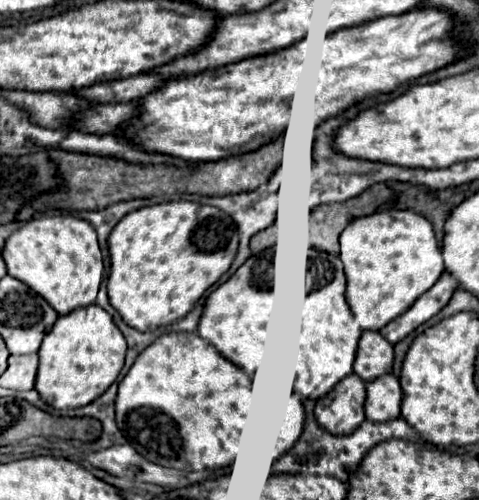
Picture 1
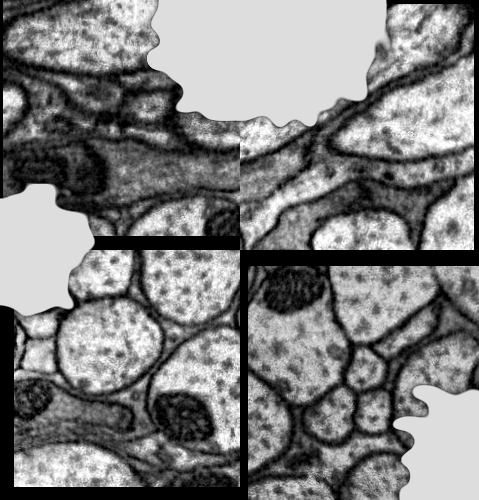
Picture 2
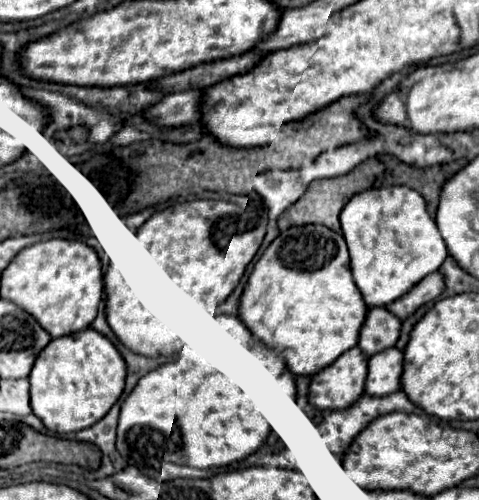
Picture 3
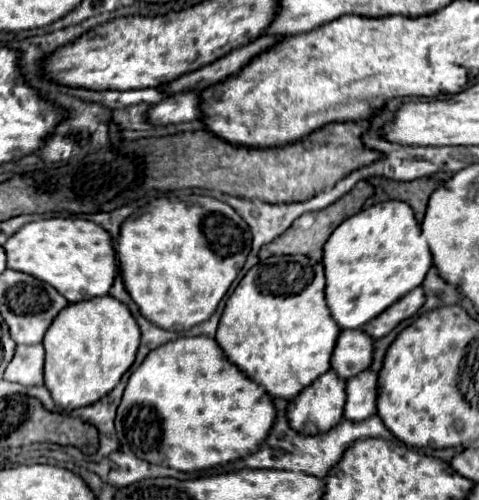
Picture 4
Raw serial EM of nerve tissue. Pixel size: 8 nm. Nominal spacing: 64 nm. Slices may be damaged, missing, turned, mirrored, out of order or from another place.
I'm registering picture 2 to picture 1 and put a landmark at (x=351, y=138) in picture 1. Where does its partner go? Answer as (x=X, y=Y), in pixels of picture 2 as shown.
(x=327, y=141)

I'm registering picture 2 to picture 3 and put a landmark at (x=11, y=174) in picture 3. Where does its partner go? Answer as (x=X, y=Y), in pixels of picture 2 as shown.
(x=17, y=147)

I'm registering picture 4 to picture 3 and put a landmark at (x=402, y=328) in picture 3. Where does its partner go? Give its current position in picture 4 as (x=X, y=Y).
(x=378, y=349)

